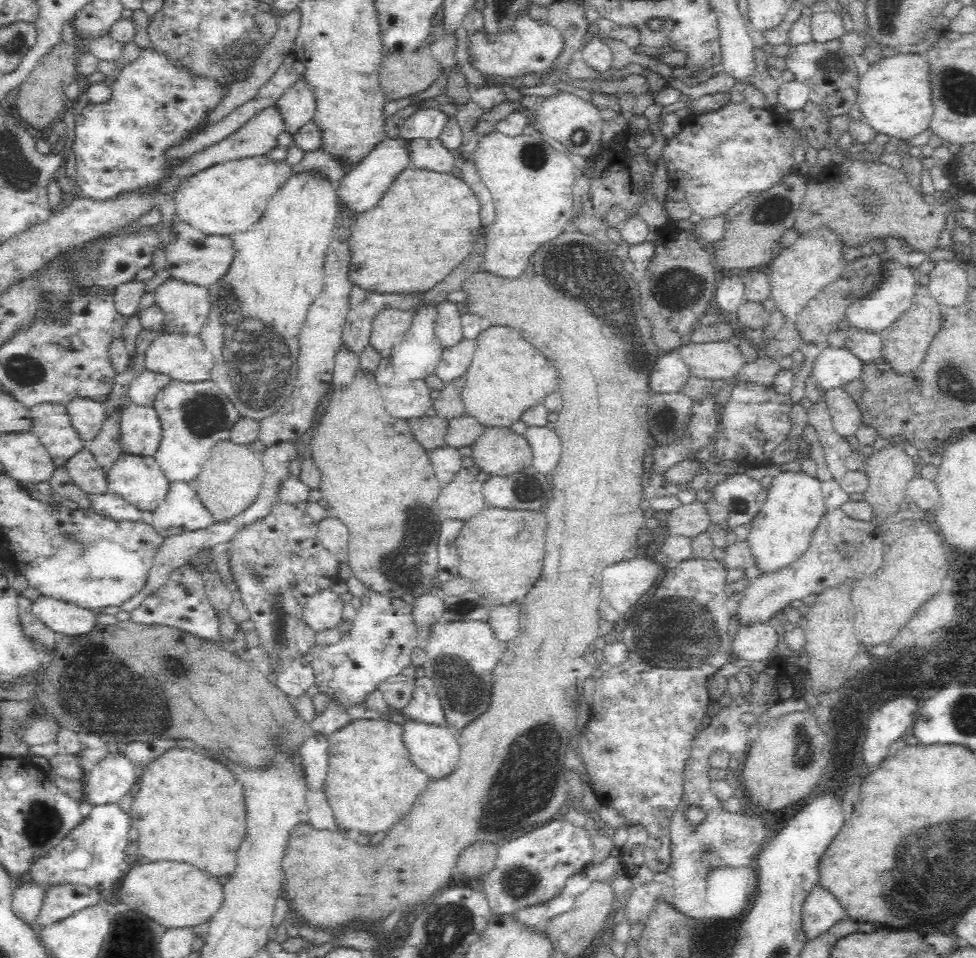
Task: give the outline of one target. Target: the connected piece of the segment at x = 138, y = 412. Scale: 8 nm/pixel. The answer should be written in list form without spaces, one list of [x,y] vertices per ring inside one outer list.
[[[131,400],[119,412],[119,433],[124,453],[154,457],[161,441],[161,424],[153,407]]]

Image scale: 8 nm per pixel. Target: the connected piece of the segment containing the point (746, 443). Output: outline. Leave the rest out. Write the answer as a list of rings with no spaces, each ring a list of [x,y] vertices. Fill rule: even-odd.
[[[745,382],[733,386],[731,396],[722,407],[722,431],[717,434],[716,441],[710,444],[711,455],[718,460],[736,460],[738,462],[756,462],[756,458],[770,461],[773,450],[786,440],[788,432],[792,428],[790,410],[792,401],[789,394],[782,396],[774,391],[772,385],[760,386],[754,382]]]

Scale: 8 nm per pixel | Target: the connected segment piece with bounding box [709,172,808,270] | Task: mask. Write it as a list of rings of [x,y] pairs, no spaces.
[[[794,172],[787,174],[776,186],[760,192],[738,216],[734,216],[732,220],[726,222],[724,237],[711,244],[709,251],[713,262],[716,262],[722,270],[766,270],[772,259],[780,255],[780,252],[783,250],[782,244],[780,244],[782,235],[784,230],[794,226],[797,212],[804,200],[807,183],[802,175]]]

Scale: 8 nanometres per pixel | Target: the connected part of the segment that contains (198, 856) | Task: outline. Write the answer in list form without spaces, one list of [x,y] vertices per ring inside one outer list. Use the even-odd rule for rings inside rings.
[[[172,746],[154,762],[145,766],[141,775],[142,783],[131,804],[129,815],[131,826],[138,830],[136,856],[143,862],[174,860],[188,862],[214,876],[230,875],[237,867],[238,850],[246,838],[246,799],[244,786],[236,776],[222,768],[224,764],[204,756],[190,748]]]

